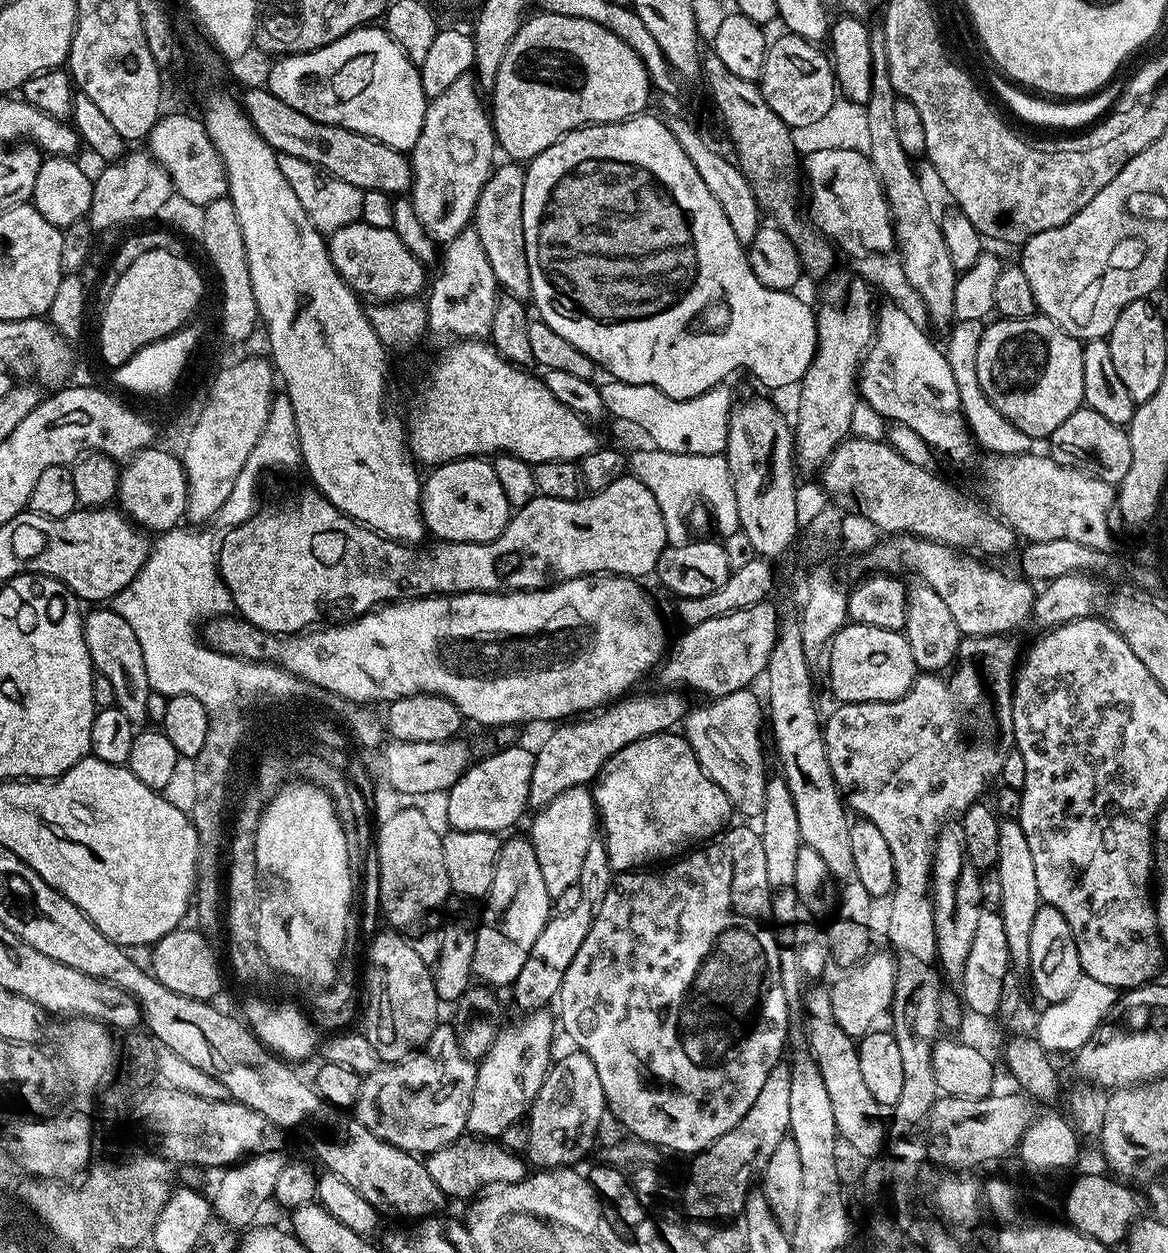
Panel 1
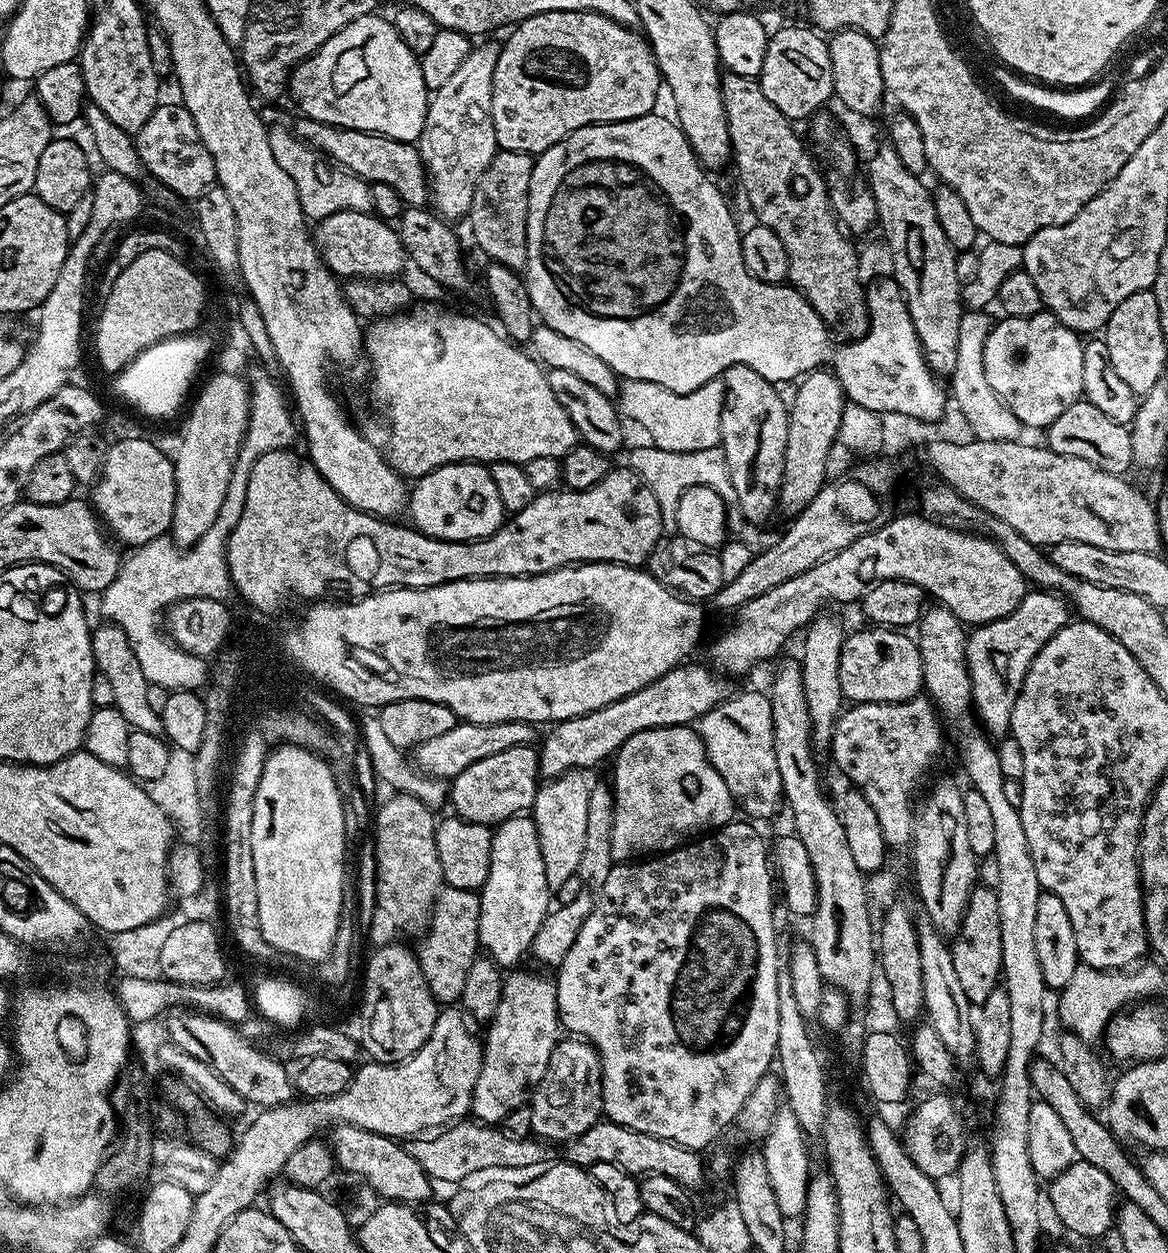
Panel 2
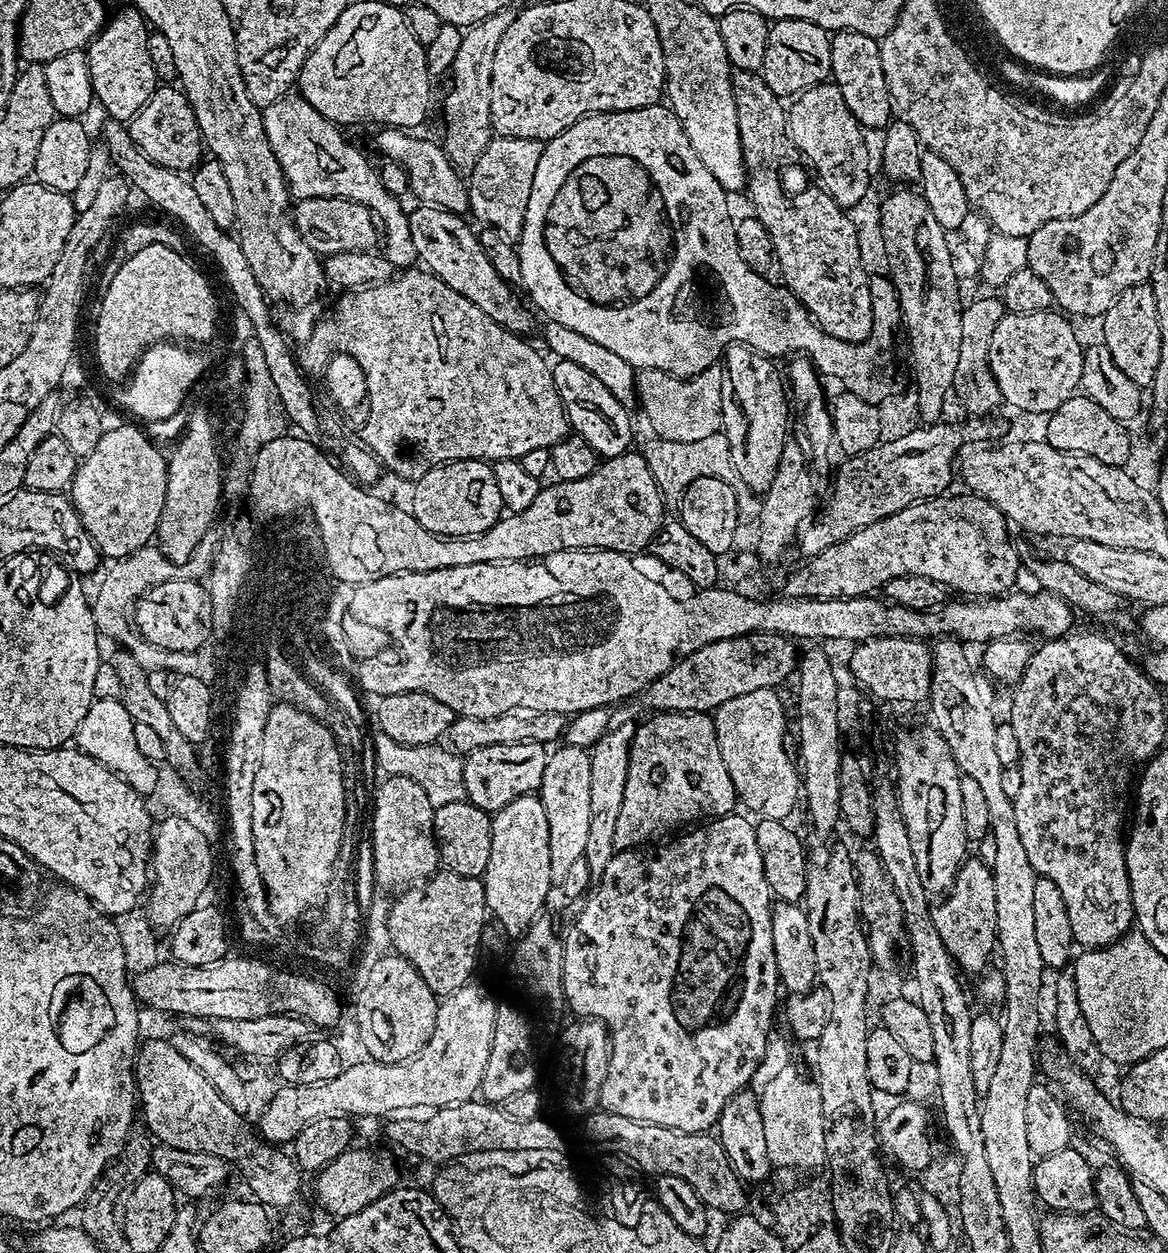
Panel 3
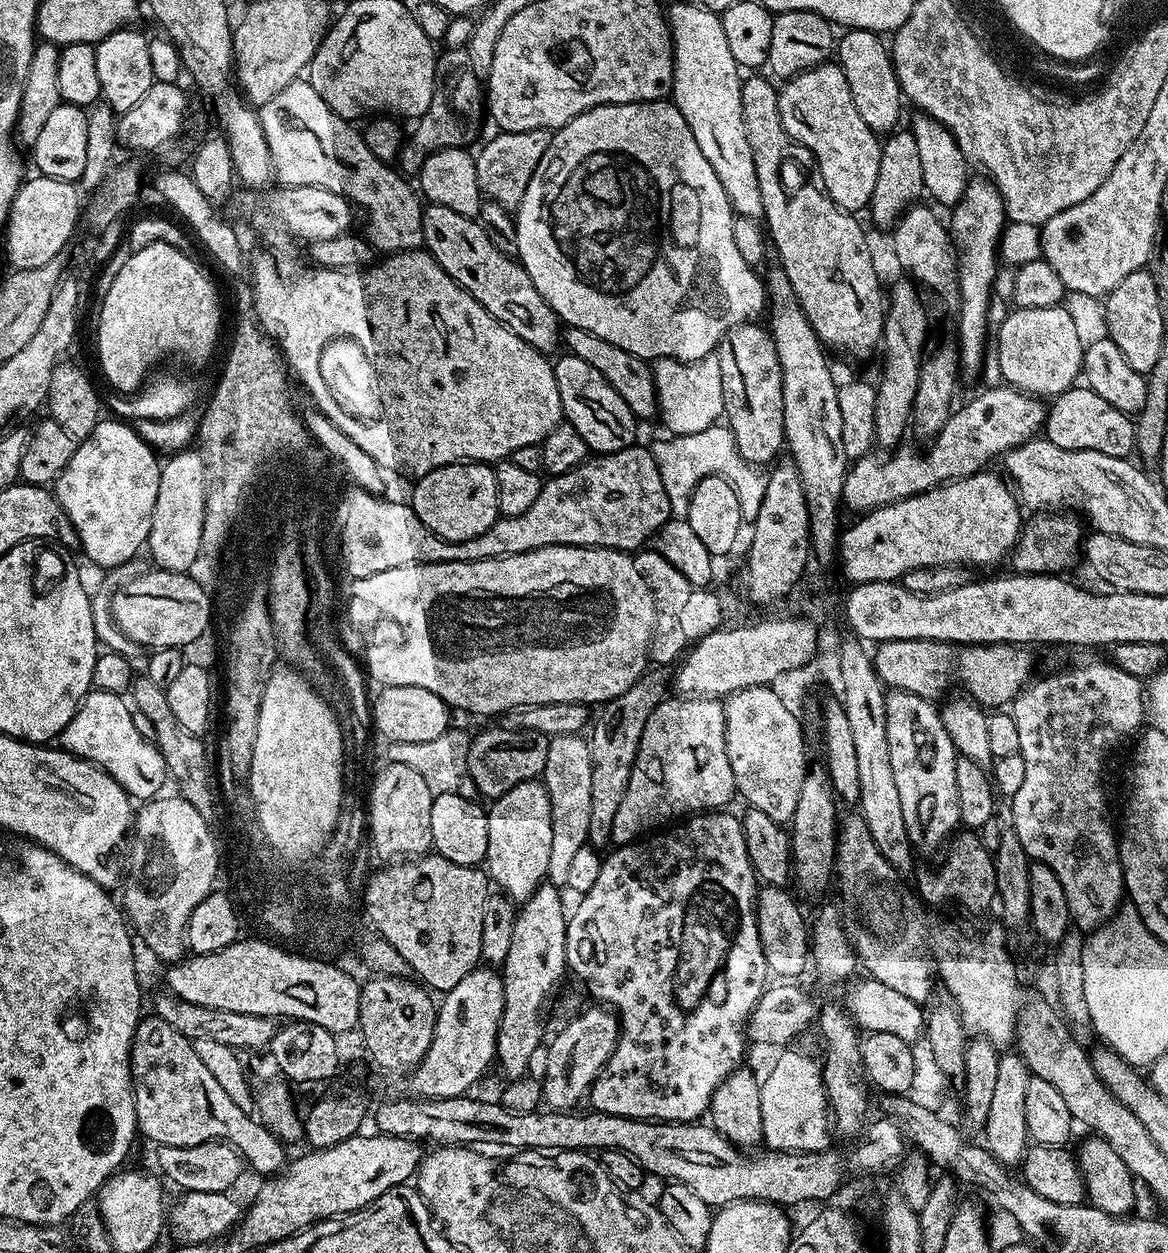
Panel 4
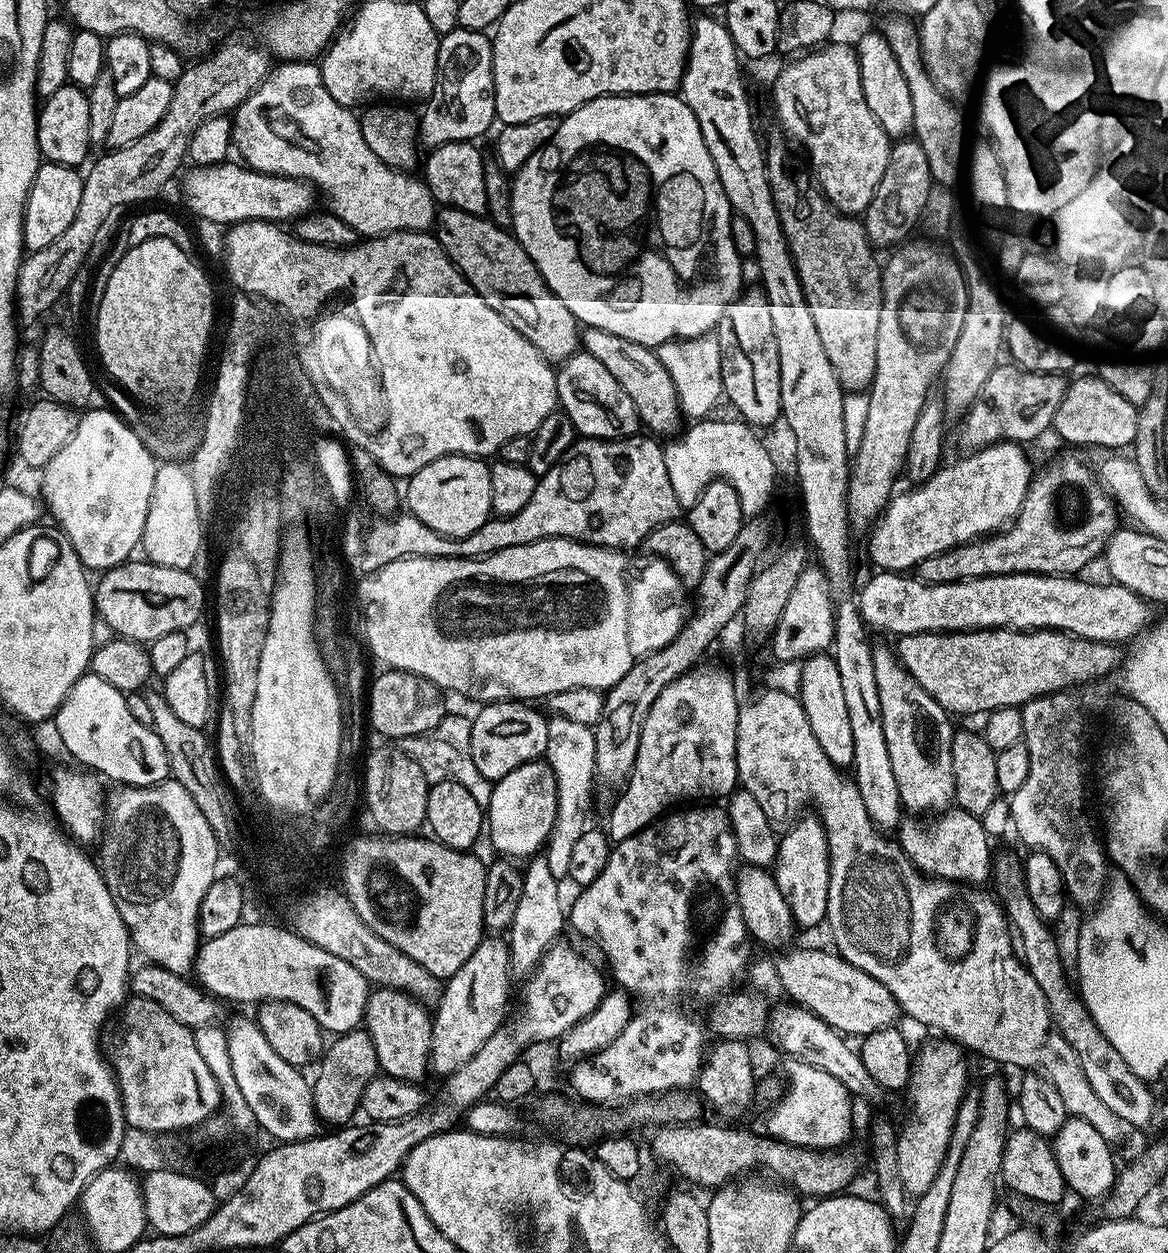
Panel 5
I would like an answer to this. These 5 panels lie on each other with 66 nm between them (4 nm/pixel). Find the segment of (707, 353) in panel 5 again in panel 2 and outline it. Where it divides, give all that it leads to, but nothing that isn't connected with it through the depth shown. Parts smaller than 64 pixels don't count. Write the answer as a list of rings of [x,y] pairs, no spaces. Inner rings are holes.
[[[717,378],[698,386],[693,392],[678,393],[674,390],[663,388],[661,384],[646,382],[644,386],[650,394],[654,394],[654,408],[642,410],[642,423],[639,425],[643,431],[648,431],[648,436],[655,447],[671,452],[693,452],[715,448],[720,443],[720,419],[722,418],[722,406],[724,405],[724,381]]]

